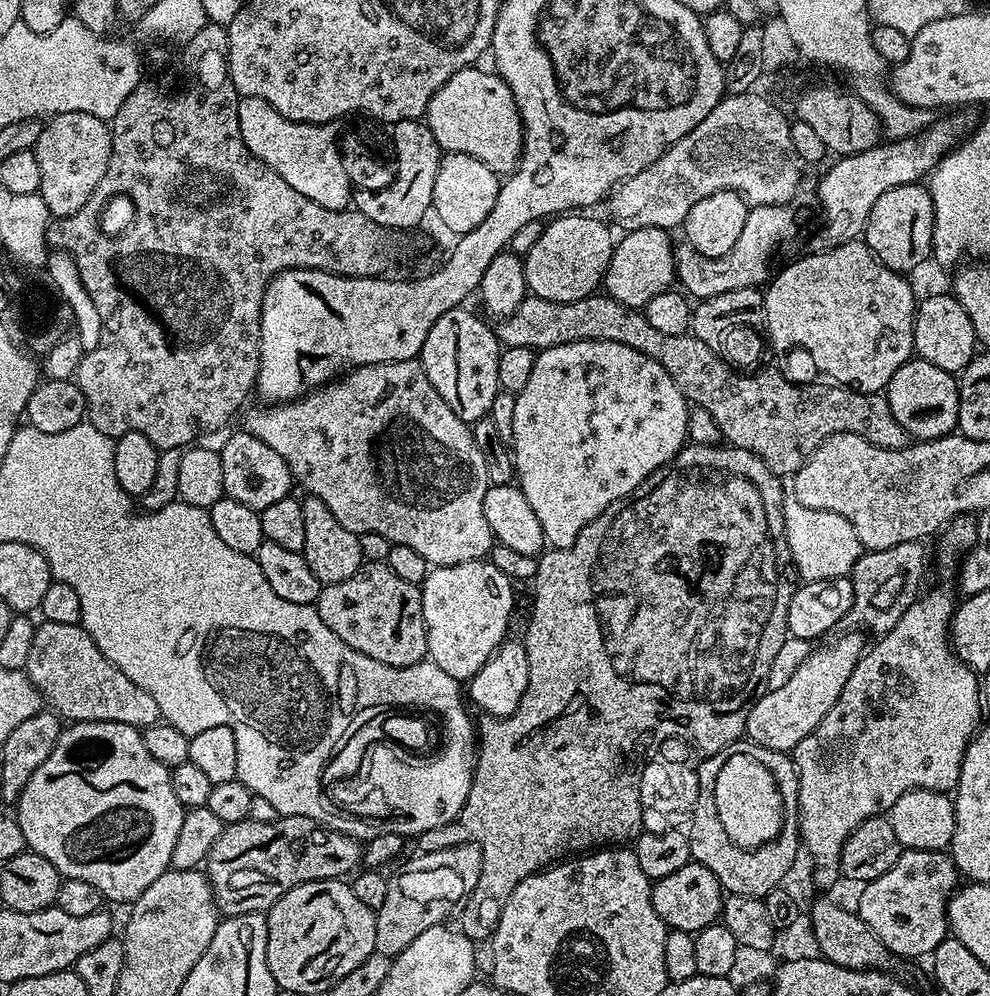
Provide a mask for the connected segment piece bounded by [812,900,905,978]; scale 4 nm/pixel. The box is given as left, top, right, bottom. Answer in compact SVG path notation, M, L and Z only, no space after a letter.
M816 900L812 904L812 936L816 939L815 951L834 966L846 966L850 970L867 972L887 972L897 978L905 974L901 961L881 940L862 922L862 918L855 911L843 908L832 900Z

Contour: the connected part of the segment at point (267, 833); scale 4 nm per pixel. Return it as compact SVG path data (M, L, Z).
M301 816L272 818L276 820L256 819L249 818L227 825L208 855L206 875L221 917L251 912L267 913L278 898L294 886L345 877L361 861L359 841L325 829L312 819Z

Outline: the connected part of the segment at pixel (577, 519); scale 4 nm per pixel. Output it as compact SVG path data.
M583 340L543 349L534 362L534 370L530 370L530 382L526 382L526 386L522 386L522 390L515 393L513 400L516 401L512 404L510 427L513 430L513 438L510 451L516 461L515 483L522 490L522 494L526 494L526 502L530 502L534 514L538 517L538 522L542 522L542 534L545 541L553 548L568 548L574 542L574 538L582 534L584 527L594 522L598 514L602 514L602 510L606 510L622 497L629 496L651 472L672 461L686 447L688 440L690 405L688 399L682 394L682 390L674 386L674 378L670 378L670 374L666 374L666 370L658 366L654 358L630 346L622 346L622 342Z

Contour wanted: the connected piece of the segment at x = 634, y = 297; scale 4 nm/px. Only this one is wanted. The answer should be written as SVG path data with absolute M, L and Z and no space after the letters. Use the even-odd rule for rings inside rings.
M663 228L624 232L615 241L610 266L604 275L603 291L628 308L643 309L658 294L669 291L676 280L674 243Z

